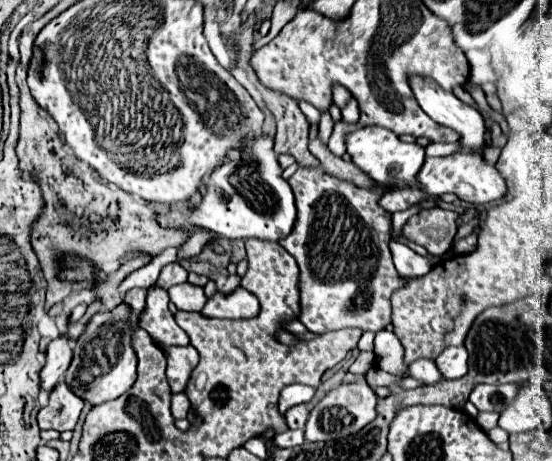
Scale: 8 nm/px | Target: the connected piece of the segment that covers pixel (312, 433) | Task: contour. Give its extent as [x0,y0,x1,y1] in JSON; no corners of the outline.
[304,383,378,441]

